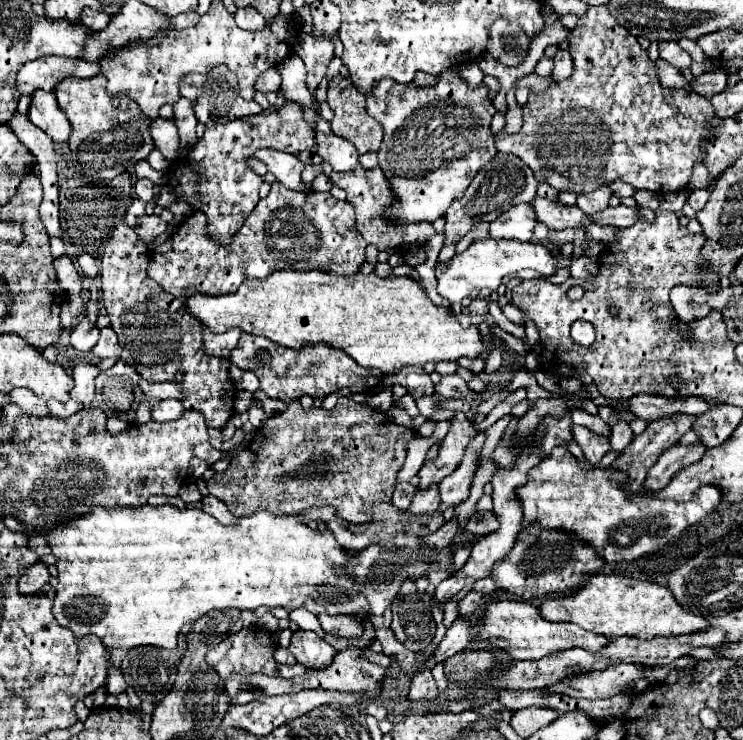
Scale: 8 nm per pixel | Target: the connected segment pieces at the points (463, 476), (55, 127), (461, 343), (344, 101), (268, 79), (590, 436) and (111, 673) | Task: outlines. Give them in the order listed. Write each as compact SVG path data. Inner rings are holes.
M478 433L466 447L464 457L460 461L460 465L456 467L456 471L444 479L440 483L440 497L442 497L442 507L440 511L444 511L450 505L460 505L462 501L468 499L468 491L470 491L470 483L474 477L474 471L478 467L478 455L484 447L486 441L486 433Z
M34 91L32 93L32 103L28 111L28 119L40 127L46 135L52 137L56 143L68 141L70 135L70 121L58 107L58 101L54 97L54 91Z
M274 271L264 281L244 281L236 293L210 297L188 291L188 311L208 325L214 333L240 327L246 333L268 337L282 347L300 347L302 343L328 343L344 349L362 367L376 367L382 373L404 365L424 365L428 361L458 361L460 357L478 357L486 349L484 337L476 325L462 327L450 307L434 305L424 287L412 277L378 277L374 273L356 273L350 277L322 271Z
M334 77L328 83L328 105L334 111L332 131L348 139L360 155L378 151L382 143L382 127L366 113L366 97L350 79Z
M276 67L264 71L260 75L260 79L256 79L256 89L262 91L262 93L268 93L268 91L278 91L280 89L280 73Z
M572 425L572 437L574 437L574 441L580 445L580 449L584 451L584 455L596 455L596 461L600 461L600 459L612 449L606 435L592 433L592 431L586 429L586 427Z
M112 663L108 665L108 679L106 679L106 689L112 695L118 695L122 691L126 691L126 681L120 669L116 669Z

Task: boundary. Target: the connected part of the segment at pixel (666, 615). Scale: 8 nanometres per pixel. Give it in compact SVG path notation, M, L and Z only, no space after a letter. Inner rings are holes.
M594 575L578 593L542 601L540 613L548 621L576 623L586 631L602 633L608 639L618 639L622 635L640 639L648 639L654 635L686 635L704 631L708 627L708 621L686 611L668 587L618 575Z

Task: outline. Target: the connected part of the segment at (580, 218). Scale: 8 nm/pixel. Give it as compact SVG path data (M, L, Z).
M536 197L532 201L532 207L536 207L536 217L548 225L550 229L568 229L568 227L586 227L592 225L594 219L580 211L578 205L562 205L558 201L548 201L542 197Z

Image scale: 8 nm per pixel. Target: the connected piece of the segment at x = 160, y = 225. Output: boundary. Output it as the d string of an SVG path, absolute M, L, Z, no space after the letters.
M146 215L138 223L140 225L136 227L136 231L138 231L138 235L140 235L142 241L150 241L156 235L162 235L168 229L168 223L164 223L158 215Z

